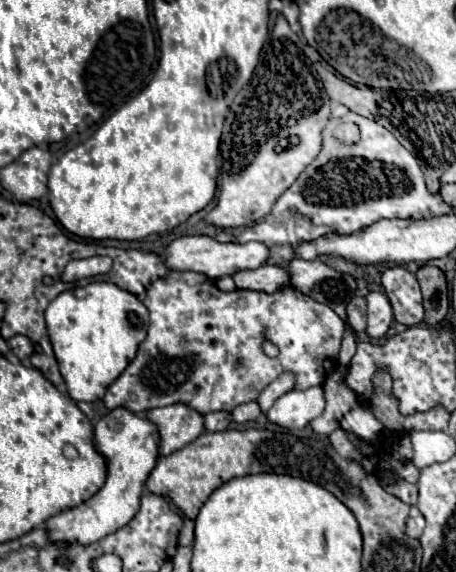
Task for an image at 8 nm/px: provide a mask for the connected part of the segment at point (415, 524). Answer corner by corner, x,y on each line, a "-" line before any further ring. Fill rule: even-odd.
422,515
409,517
409,522
407,522
407,534
409,534
411,538
419,538
419,536
423,534
425,526
426,522

